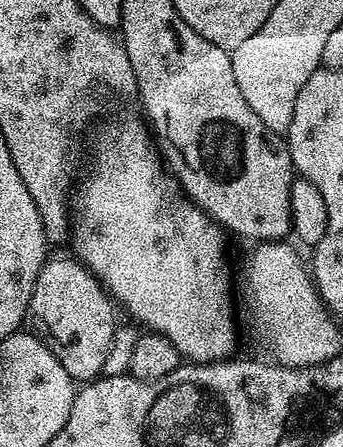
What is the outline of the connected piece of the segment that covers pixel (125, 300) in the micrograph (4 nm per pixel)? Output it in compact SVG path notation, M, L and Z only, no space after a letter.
M134 122L126 123L121 130L108 130L97 140L96 147L92 150L92 163L88 166L89 174L85 176L81 186L79 183L75 187L74 201L70 206L71 253L79 258L85 268L100 281L101 286L118 303L119 309L121 306L133 318L133 320L131 319L133 323L141 322L145 331L166 336L166 340L170 340L170 344L174 344L181 359L192 364L223 362L231 359L235 355L232 353L236 350L236 322L232 319L232 274L228 271L228 246L224 243L226 234L220 223L213 222L212 217L204 213L195 202L168 187L169 175L158 154L157 158L154 151L148 150L147 134Z

